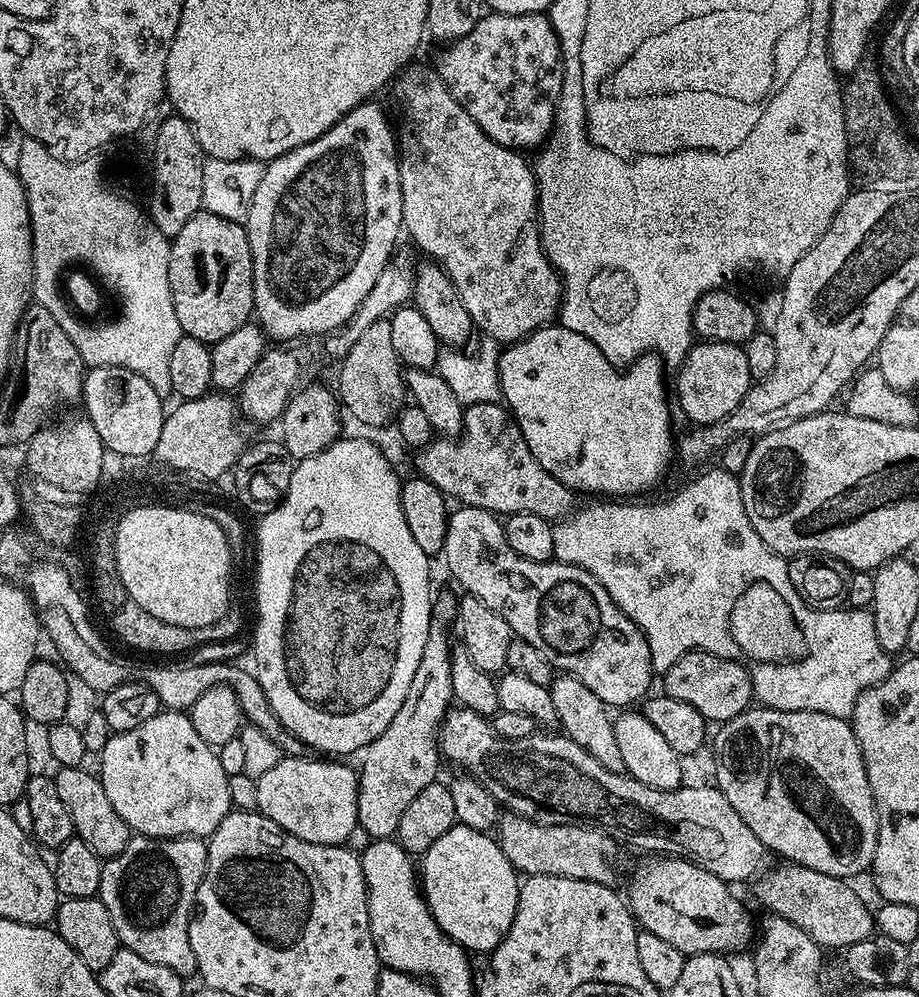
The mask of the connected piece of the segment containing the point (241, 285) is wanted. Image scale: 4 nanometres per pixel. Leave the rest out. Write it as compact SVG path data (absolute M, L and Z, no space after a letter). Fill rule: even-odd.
M203 210L195 212L170 240L170 294L174 302L174 314L178 314L180 331L193 336L209 346L216 344L226 334L234 334L254 316L254 278L252 277L252 255L247 227L241 221L218 218Z

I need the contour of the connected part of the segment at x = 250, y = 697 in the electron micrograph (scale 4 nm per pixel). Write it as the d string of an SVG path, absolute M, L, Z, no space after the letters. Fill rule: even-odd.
M164 662L161 668L144 668L138 673L139 679L152 687L158 694L161 705L168 710L188 710L211 687L224 684L237 695L243 712L243 719L251 727L262 730L280 747L281 753L288 756L305 755L306 745L297 736L292 736L280 725L280 719L270 710L270 702L257 682L255 675L244 668L235 668L232 664L180 664L184 662Z

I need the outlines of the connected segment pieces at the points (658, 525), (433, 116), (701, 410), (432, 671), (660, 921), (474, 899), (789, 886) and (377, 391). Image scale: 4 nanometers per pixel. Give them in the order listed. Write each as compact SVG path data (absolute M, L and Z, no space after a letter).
M713 466L709 472L696 476L673 500L665 504L640 504L644 502L596 502L589 508L577 507L575 511L564 517L563 520L553 523L554 530L554 557L563 564L573 564L582 570L592 572L602 586L614 598L615 604L635 624L642 629L651 650L653 669L660 674L668 671L670 666L688 652L705 651L728 660L744 659L751 674L753 697L763 707L774 710L810 710L818 714L830 714L834 718L848 720L852 715L858 698L871 684L882 682L894 667L894 660L889 653L882 650L878 642L878 634L874 630L874 618L871 611L862 608L848 608L847 610L825 610L808 603L801 596L800 591L790 582L788 573L789 561L777 552L771 552L758 538L758 530L750 522L746 514L746 506L742 502L740 493L740 477L735 472L728 472L719 466Z
M418 64L408 65L396 77L391 85L390 93L396 99L396 112L400 115L398 120L398 151L400 154L400 181L402 182L402 218L404 219L403 231L409 236L422 251L425 257L433 258L458 290L458 298L462 298L462 306L470 314L473 325L480 328L481 333L492 336L500 341L501 345L514 344L518 340L526 340L531 332L537 332L539 328L549 327L557 319L562 299L562 285L560 273L556 271L548 255L544 253L544 245L540 243L540 196L536 192L536 173L533 165L523 160L519 151L511 148L503 148L501 144L495 144L484 131L462 110L462 106L450 94L450 90L442 82L442 78L435 69L429 65L418 66Z
M700 340L693 343L692 349L688 352L688 357L680 365L676 378L676 392L674 394L680 398L680 408L684 411L684 416L696 426L706 424L717 424L720 420L725 420L731 412L742 402L742 398L752 387L754 381L750 374L750 366L746 366L746 354L743 347L738 344L727 344L726 342L714 342L713 340Z
M444 592L432 601L430 630L426 634L426 646L422 646L422 658L414 678L410 681L410 691L406 693L406 702L394 714L390 726L374 738L363 749L364 761L358 764L358 818L357 825L372 840L386 840L395 837L398 822L402 822L402 813L406 806L420 791L437 783L436 771L442 765L440 751L440 726L453 707L450 666L454 641L448 631L453 631L457 623L457 593Z
M660 854L655 858L644 858L644 861L637 866L636 873L633 874L632 881L628 884L626 903L632 909L637 925L643 931L658 934L658 938L670 942L670 946L683 952L685 957L707 952L729 954L728 952L742 951L748 943L751 945L754 940L752 916L731 890L733 891L729 881L710 874L710 870L706 870L702 865L687 858Z
M457 822L424 852L422 863L424 901L438 926L469 953L493 952L514 922L522 883L499 843L489 833Z
M781 863L781 868L765 871L755 881L756 896L775 916L794 922L814 938L821 949L846 950L854 942L862 942L874 932L874 912L864 905L864 900L851 888L847 879L830 874L818 874L818 870L803 868L801 864Z
M385 318L378 322L373 322L366 331L350 346L350 350L339 361L340 377L334 383L335 391L342 405L343 411L348 412L360 424L365 424L368 428L380 428L383 424L391 425L399 416L400 411L406 406L406 389L404 387L405 369L400 363L398 354L394 354L394 345L390 331L390 319Z

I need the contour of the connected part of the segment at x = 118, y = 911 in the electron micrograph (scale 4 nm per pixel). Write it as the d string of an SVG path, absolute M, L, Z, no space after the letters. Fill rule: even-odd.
M133 835L126 850L117 856L104 860L102 882L98 898L110 910L110 922L118 934L123 947L134 950L134 954L146 958L146 962L158 962L174 970L180 977L188 978L196 972L194 950L190 950L190 922L196 902L196 891L204 877L208 861L208 845L195 836L159 836Z

